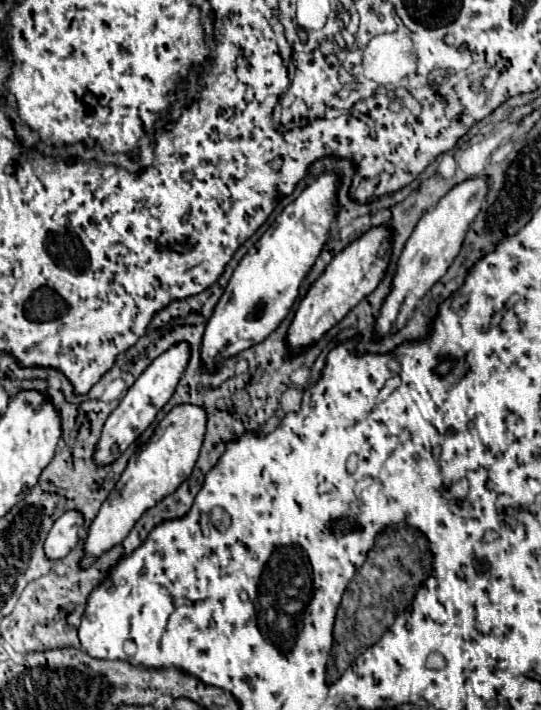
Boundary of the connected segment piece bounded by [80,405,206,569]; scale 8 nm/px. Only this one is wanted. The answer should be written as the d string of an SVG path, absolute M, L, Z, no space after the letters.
M178 405L158 423L152 439L130 457L120 481L116 483L108 499L102 503L98 517L92 521L88 535L84 539L84 555L80 559L82 569L88 569L98 561L102 553L122 543L146 509L154 507L160 499L164 499L180 487L180 483L194 469L194 463L202 447L204 429L206 411L196 405Z

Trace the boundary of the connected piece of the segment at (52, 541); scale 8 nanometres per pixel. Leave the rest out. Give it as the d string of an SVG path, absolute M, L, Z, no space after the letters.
M76 511L64 513L54 527L50 529L46 541L44 541L44 553L46 559L62 559L68 555L68 551L78 543L78 535L82 529L82 515Z

